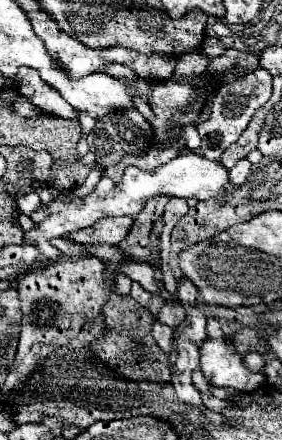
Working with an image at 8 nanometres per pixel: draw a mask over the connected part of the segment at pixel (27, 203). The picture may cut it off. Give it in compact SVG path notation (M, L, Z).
M17 192L16 197L19 210L25 214L31 214L33 210L41 208L41 200L35 192Z

